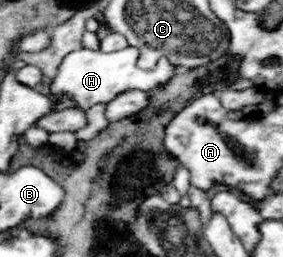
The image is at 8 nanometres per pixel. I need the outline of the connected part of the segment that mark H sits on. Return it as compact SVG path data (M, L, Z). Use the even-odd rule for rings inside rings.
M127 47L121 51L113 53L103 53L103 51L93 51L93 49L79 49L69 53L53 83L51 83L51 93L53 95L67 95L73 97L79 105L79 109L89 109L97 103L109 103L115 99L119 93L125 93L129 89L141 89L141 91L153 91L155 87L163 87L171 81L175 75L175 67L167 57L161 57L155 71L143 71L137 67L139 59L139 49L137 47Z

